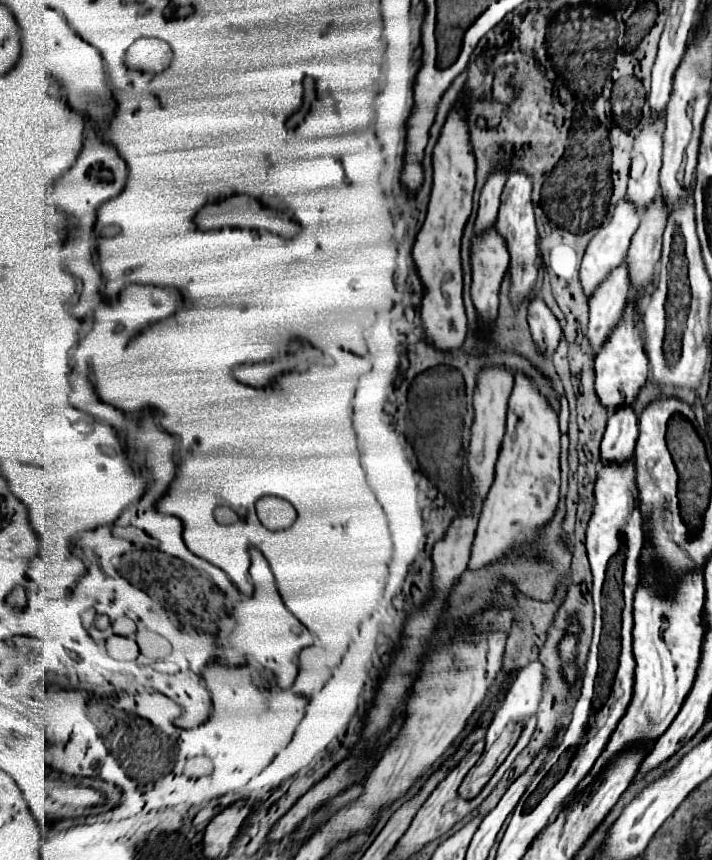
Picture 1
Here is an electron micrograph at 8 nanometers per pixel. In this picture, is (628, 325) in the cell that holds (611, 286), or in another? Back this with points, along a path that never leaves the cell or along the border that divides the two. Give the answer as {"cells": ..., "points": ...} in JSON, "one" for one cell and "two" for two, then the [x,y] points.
{"cells":"two","points":[[594,355],[598,354],[598,351],[605,343],[606,337],[620,320],[626,299],[633,294]]}

